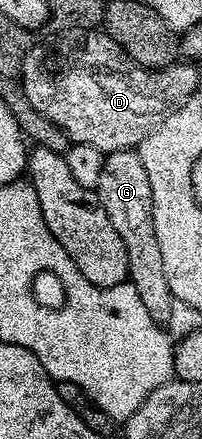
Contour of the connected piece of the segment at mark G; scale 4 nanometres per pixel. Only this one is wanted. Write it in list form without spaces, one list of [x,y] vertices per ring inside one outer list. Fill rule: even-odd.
[[[135,149],[112,151],[104,159],[107,160],[99,171],[99,187],[97,186],[99,204],[105,209],[109,221],[113,221],[113,229],[117,229],[121,241],[125,241],[125,253],[129,253],[127,277],[137,289],[137,297],[141,297],[141,305],[145,305],[149,317],[153,317],[156,323],[166,324],[166,319],[171,315],[173,300],[169,281],[165,277],[165,264],[161,261],[161,249],[157,246],[157,233],[153,229],[153,193],[149,193],[149,177],[145,174],[145,165],[141,165],[141,157]]]

